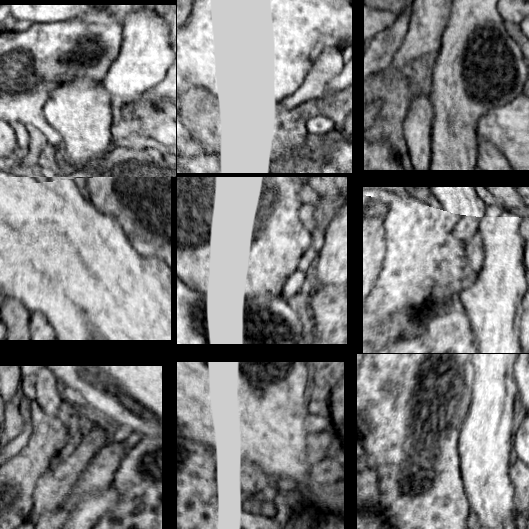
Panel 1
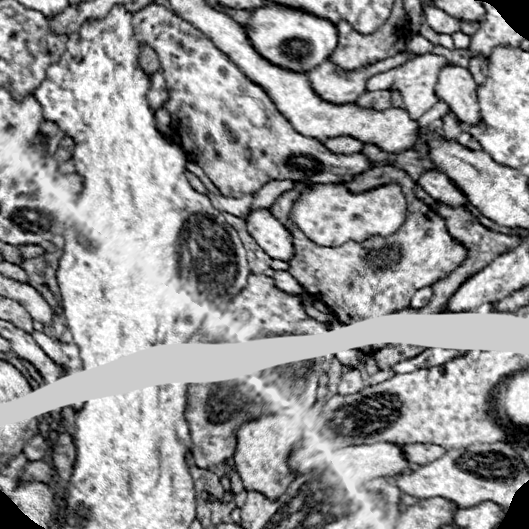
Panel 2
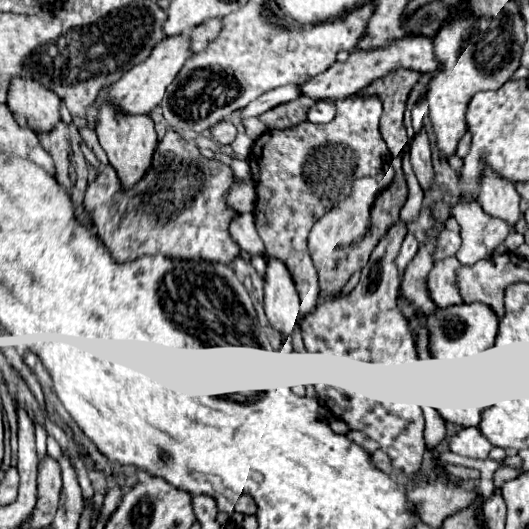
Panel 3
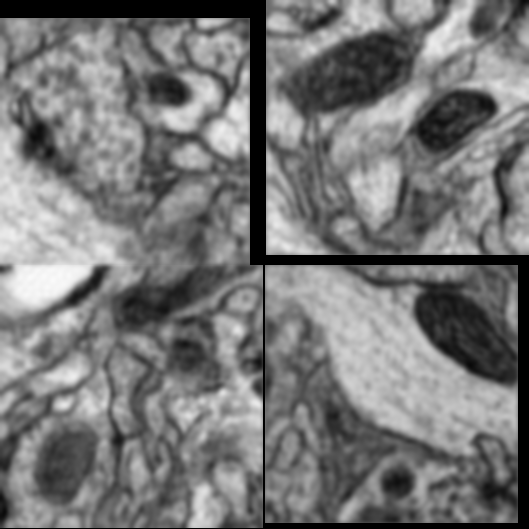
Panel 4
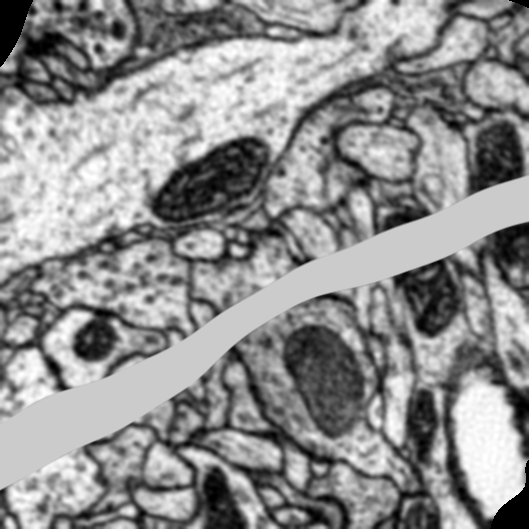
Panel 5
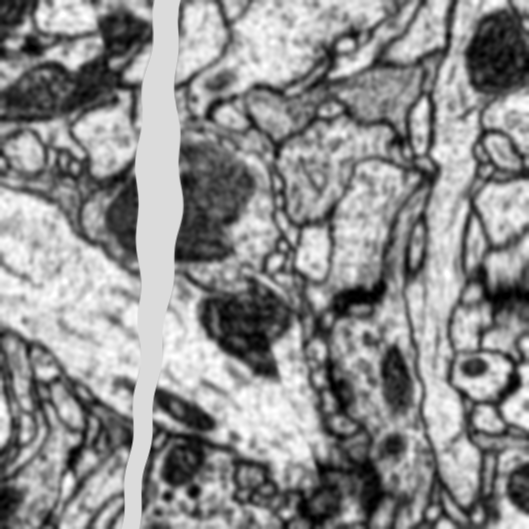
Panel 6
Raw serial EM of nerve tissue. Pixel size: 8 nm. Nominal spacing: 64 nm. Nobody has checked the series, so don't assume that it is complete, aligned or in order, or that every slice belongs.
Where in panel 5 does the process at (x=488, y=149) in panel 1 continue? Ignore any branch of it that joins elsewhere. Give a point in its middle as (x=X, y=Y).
(x=177, y=505)

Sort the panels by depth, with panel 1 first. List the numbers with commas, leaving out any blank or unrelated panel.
1, 6, 2, 3, 4, 5

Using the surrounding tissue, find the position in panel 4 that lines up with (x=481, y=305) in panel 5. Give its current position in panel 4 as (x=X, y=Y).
(x=443, y=76)

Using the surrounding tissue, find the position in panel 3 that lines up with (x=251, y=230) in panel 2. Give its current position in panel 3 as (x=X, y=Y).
(x=275, y=310)

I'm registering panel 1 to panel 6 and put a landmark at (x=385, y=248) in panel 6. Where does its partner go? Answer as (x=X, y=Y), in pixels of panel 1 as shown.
(x=437, y=263)

